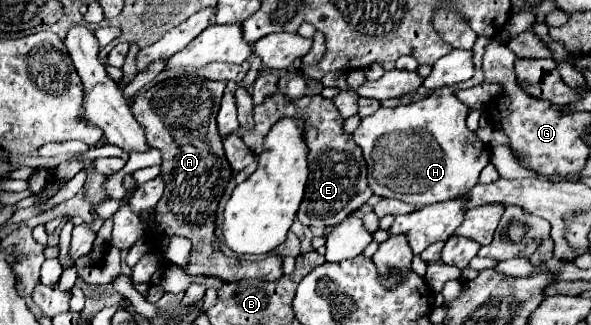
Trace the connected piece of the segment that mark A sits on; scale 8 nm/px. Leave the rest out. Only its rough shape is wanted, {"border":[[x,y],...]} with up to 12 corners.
{"border":[[172,77],[134,97],[162,151],[154,235],[188,237],[186,273],[282,277],[282,257],[226,257],[232,177],[216,113],[226,83]]}

